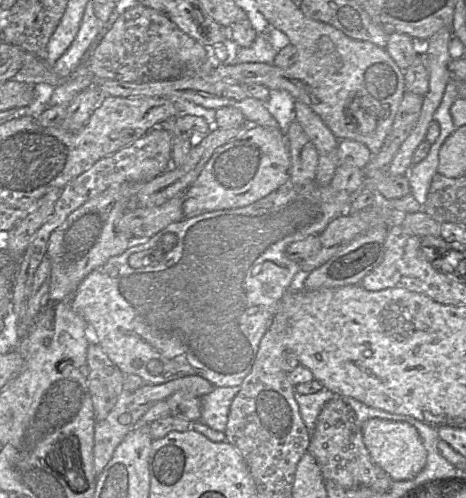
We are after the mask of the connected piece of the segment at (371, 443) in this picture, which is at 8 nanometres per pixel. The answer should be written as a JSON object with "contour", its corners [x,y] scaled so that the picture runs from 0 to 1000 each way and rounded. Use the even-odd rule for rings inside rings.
{"contour":[[[798,839],[779,849],[775,867],[798,926],[820,940],[843,966],[884,964],[912,938],[916,906],[897,865],[882,851]]]}

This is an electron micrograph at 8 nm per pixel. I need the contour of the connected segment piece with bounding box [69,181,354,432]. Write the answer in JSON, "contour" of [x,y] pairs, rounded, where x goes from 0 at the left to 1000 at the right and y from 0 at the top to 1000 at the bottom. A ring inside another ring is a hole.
{"contour":[[[674,363],[650,371],[629,371],[618,365],[536,412],[442,426],[412,438],[393,436],[386,444],[361,452],[322,476],[311,488],[275,498],[264,510],[236,518],[227,530],[191,548],[148,596],[150,614],[187,649],[187,677],[193,681],[193,687],[212,693],[234,721],[268,753],[292,751],[311,769],[320,771],[350,771],[401,755],[429,755],[455,769],[461,775],[459,781],[431,799],[431,835],[427,847],[457,863],[481,867],[498,803],[513,787],[513,775],[541,739],[558,685],[577,659],[590,629],[597,624],[603,598],[622,582],[633,552],[644,544],[639,526],[622,522],[614,514],[614,498],[629,486],[650,482],[665,472],[685,472],[693,466],[710,444],[740,428],[758,402],[758,394],[760,390],[742,382],[723,384],[708,371],[685,373]],[[356,470],[373,472],[373,480],[365,484],[365,490],[356,490],[352,478]],[[318,502],[337,502],[324,508],[328,520],[343,518],[337,530],[305,536],[281,536],[273,530],[273,520],[281,510],[313,508]]]}

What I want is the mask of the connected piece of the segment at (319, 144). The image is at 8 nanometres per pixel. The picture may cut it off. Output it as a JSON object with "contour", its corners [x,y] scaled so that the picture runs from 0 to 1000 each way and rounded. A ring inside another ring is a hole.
{"contour":[[[633,203],[633,241],[648,253],[685,311],[721,307],[727,281],[663,213]]]}

